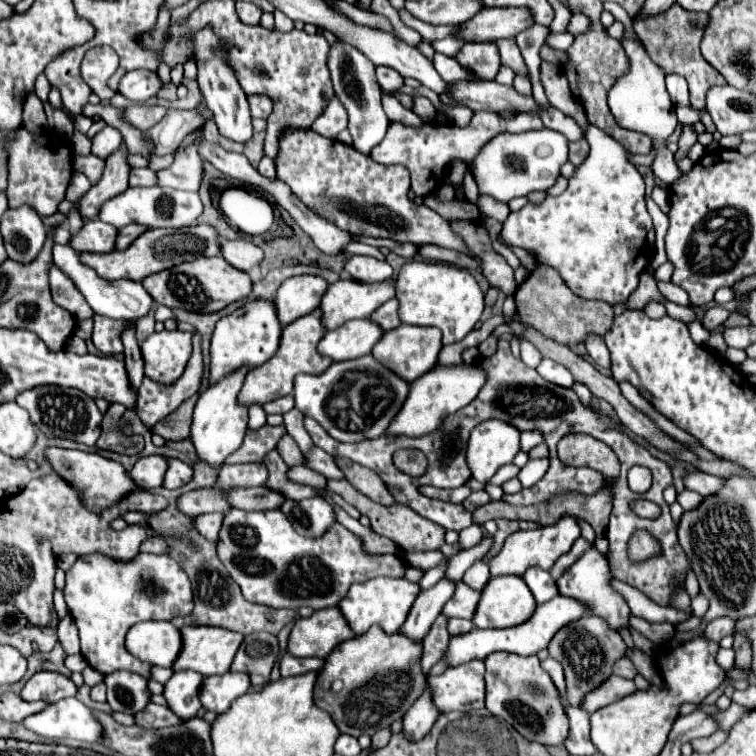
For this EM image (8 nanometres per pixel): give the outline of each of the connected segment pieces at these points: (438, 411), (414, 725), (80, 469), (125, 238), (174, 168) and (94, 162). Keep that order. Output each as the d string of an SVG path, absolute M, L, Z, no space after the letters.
M462 364L462 366L454 366L454 368L436 366L434 370L426 372L424 376L420 376L418 380L414 380L410 384L408 398L402 404L398 416L394 416L394 420L390 422L390 428L386 430L386 434L420 438L420 436L434 432L446 420L446 416L450 416L456 410L460 410L462 406L470 404L476 398L476 394L480 392L480 388L484 386L484 382L486 382L484 372L480 368L476 368L474 364Z
M426 684L422 696L412 704L412 708L404 716L404 732L406 732L406 736L410 740L420 740L422 736L426 736L430 732L430 728L434 726L438 714L440 712L434 708L430 684Z
M48 448L46 458L52 462L54 470L64 478L70 480L76 488L82 490L84 494L84 504L92 512L100 512L102 508L114 504L128 492L136 490L138 486L132 482L128 472L122 468L120 462L108 460L96 452L80 452L80 450L62 450L62 448Z
M130 224L128 228L120 228L118 232L118 240L116 240L116 250L124 250L128 248L142 232L146 232L148 228L142 228L142 224Z
M204 126L194 130L196 140L186 146L184 150L176 152L176 160L170 168L158 172L158 186L168 186L176 190L190 190L198 192L202 178L204 178L204 160L198 152L202 140L204 140Z
M90 154L90 156L74 156L74 170L86 174L90 184L98 184L98 180L102 178L102 168L104 168L104 160L94 156L94 154Z

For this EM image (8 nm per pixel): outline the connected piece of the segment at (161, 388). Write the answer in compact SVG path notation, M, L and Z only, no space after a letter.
M194 334L194 354L184 370L184 374L174 384L158 384L144 376L138 390L138 416L146 428L164 420L174 412L186 398L194 396L202 380L202 354L200 354L200 334Z

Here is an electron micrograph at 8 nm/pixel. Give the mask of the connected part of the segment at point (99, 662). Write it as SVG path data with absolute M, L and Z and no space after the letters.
M94 552L90 556L80 556L74 566L66 572L66 586L64 586L64 598L68 604L68 610L80 630L80 646L82 646L82 656L86 662L102 672L104 676L116 670L130 670L136 672L144 678L150 676L150 664L140 662L132 654L126 652L124 648L124 636L128 628L132 628L138 622L144 620L172 620L176 616L188 616L194 608L192 602L192 588L188 576L182 572L180 564L170 558L168 554L144 554L140 552L134 560L122 562L114 560L110 556L102 556L100 552Z

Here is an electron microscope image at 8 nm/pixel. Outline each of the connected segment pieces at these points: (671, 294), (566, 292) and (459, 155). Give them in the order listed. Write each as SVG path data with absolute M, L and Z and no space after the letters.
M660 282L658 288L660 288L660 294L666 296L668 300L672 300L672 302L676 302L680 306L690 306L690 298L686 296L686 292L680 286L674 286L670 282Z
M538 264L538 268L530 272L530 276L518 286L514 298L522 322L534 326L558 344L582 344L588 336L604 336L614 324L612 304L602 300L582 300L580 296L574 296L562 276L558 276L558 272L552 268L544 268L544 264Z
M474 112L472 122L466 128L454 128L450 124L424 124L422 128L410 128L398 122L390 122L390 128L384 140L372 148L370 158L382 164L402 164L410 170L412 176L412 190L416 196L426 196L434 192L444 177L445 166L454 160L470 163L488 140L500 132L526 132L526 130L542 130L544 124L540 116L534 112L520 112L514 114L510 120L502 120L496 112Z

